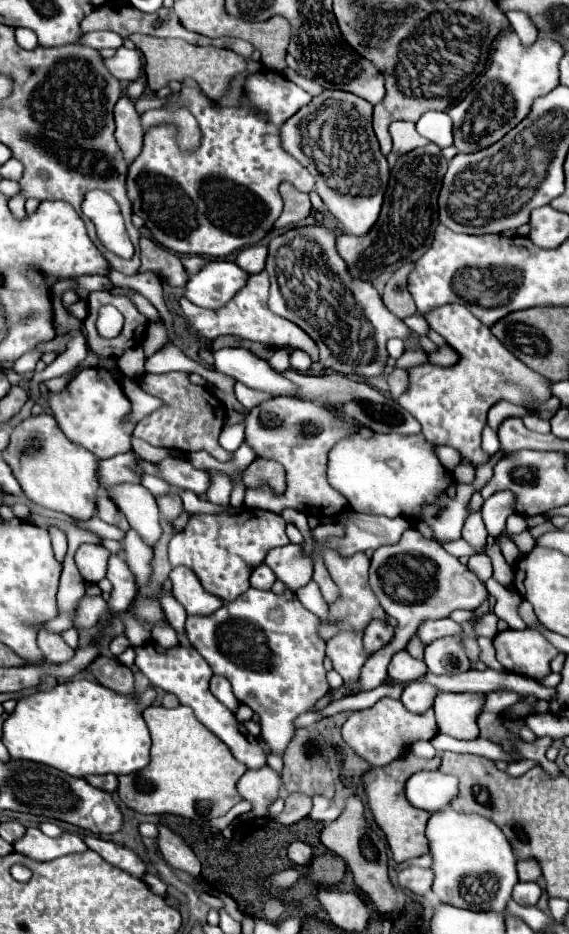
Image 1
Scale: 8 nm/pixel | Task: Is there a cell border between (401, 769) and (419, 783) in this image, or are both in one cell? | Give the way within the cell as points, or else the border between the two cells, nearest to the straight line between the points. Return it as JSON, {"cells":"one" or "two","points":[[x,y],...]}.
{"cells":"two","points":[[431,813],[412,806],[404,794],[404,786],[408,778],[416,772],[438,769]]}

